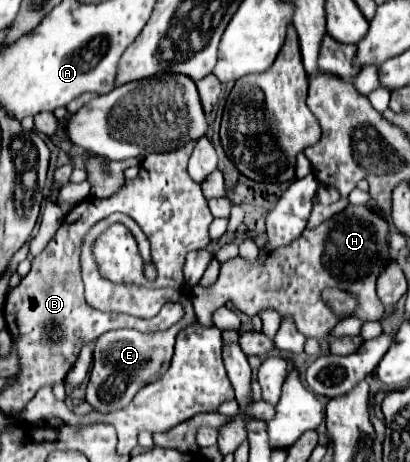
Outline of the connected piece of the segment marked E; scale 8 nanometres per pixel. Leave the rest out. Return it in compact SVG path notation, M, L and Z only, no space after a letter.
M186 296L180 300L186 302L186 306L184 306L186 316L184 316L184 320L180 320L176 326L168 328L166 332L142 334L138 330L110 330L96 340L90 380L88 380L88 388L86 388L86 400L92 408L96 408L102 414L124 408L132 402L132 398L136 396L136 392L142 386L156 382L168 370L172 354L174 354L176 334L182 328L194 324L194 320L196 320L192 302Z

